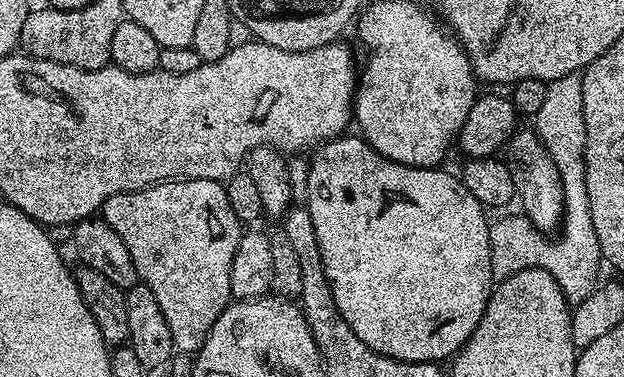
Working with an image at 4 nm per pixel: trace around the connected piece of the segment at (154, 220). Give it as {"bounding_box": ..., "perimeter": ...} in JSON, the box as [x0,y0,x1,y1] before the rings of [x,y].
{"bounding_box":[100,179,244,353],"perimeter":[[[175,179],[164,183],[155,183],[153,187],[145,187],[142,191],[125,191],[108,197],[108,201],[104,201],[102,206],[100,218],[108,225],[112,225],[112,229],[116,229],[120,241],[124,241],[124,245],[128,245],[128,257],[132,257],[132,265],[136,269],[140,282],[148,285],[148,289],[152,289],[152,293],[156,297],[156,305],[160,305],[160,310],[164,312],[164,321],[168,321],[168,329],[172,332],[175,352],[197,353],[204,345],[212,325],[216,325],[220,313],[224,313],[224,309],[229,307],[232,302],[229,277],[236,247],[240,245],[240,239],[244,232],[244,225],[238,220],[236,213],[232,213],[232,205],[228,205],[225,186],[216,179]]]}

